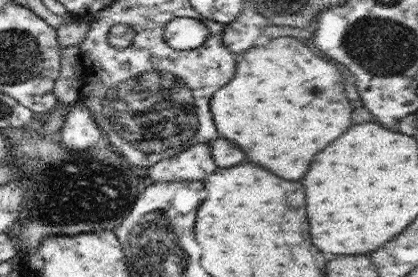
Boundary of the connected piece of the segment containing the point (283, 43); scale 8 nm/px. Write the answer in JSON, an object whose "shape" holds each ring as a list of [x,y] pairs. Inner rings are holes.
{"shape":[[[291,36],[275,38],[267,46],[255,46],[245,52],[245,58],[237,64],[235,78],[217,94],[213,94],[211,112],[219,134],[235,142],[245,152],[243,162],[255,162],[285,180],[303,178],[315,154],[339,138],[349,124],[353,124],[353,112],[343,90],[341,72],[331,62],[319,58],[303,42]],[[273,58],[279,60],[281,66],[275,68]]]}

